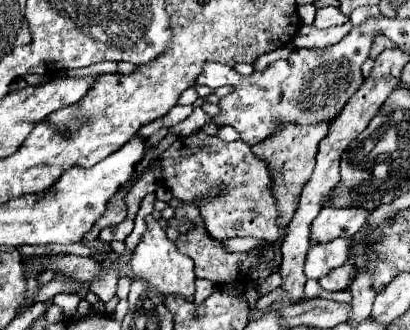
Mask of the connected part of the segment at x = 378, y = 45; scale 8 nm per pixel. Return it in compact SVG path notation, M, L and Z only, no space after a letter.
M375 35L375 39L373 39L373 49L371 49L369 58L372 60L377 59L377 57L379 57L385 49L389 49L389 47L393 47L393 43L391 43L385 35Z

